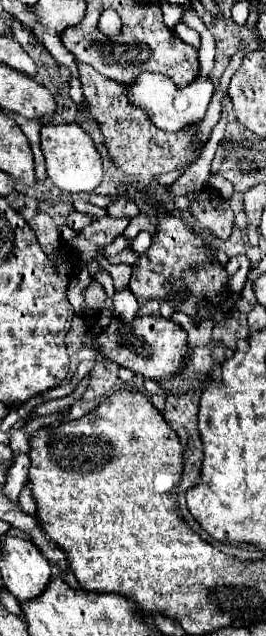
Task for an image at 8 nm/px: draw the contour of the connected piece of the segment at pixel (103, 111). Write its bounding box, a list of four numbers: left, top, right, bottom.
[79,62,199,192]

